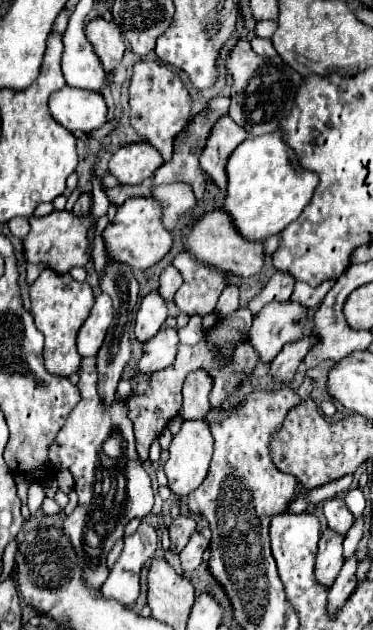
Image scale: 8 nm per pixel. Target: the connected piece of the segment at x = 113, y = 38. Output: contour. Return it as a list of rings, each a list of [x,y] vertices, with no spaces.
[[[98,17],[86,25],[86,37],[94,45],[94,51],[100,57],[104,69],[106,71],[116,69],[126,51],[120,29],[112,21]]]

